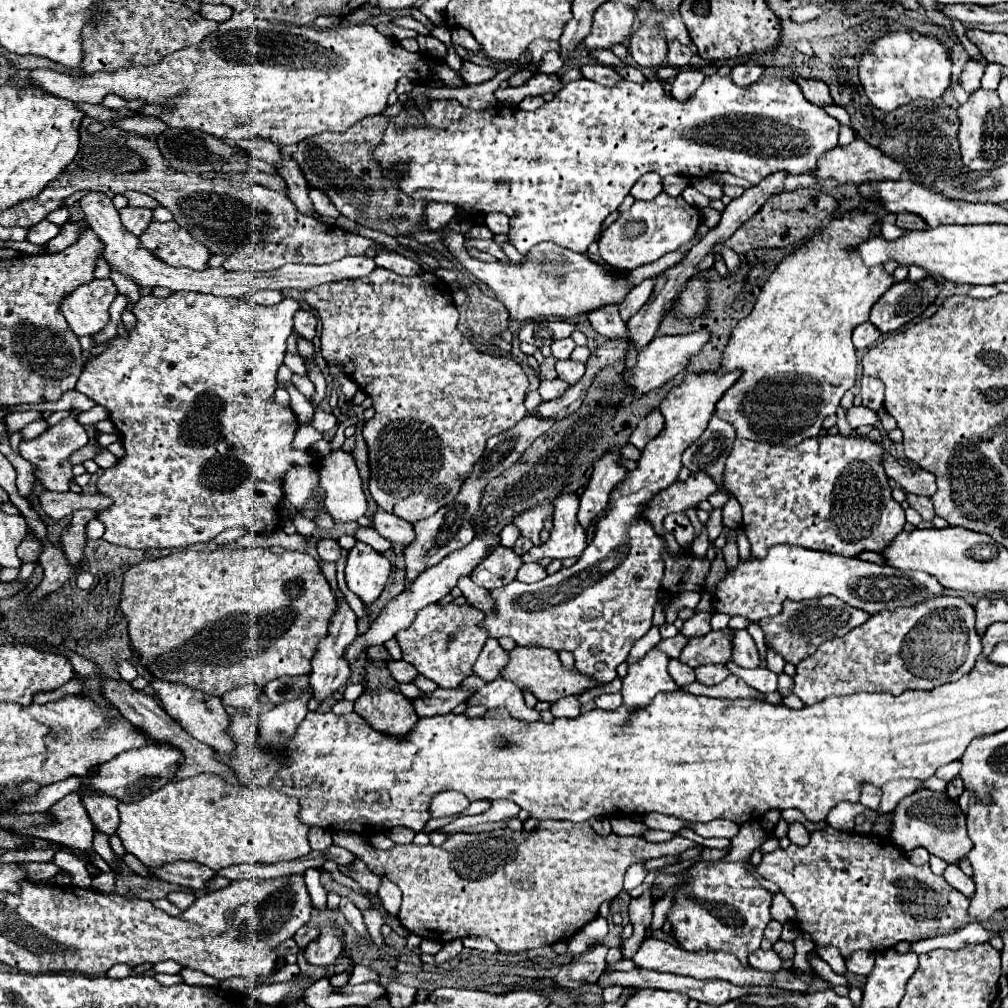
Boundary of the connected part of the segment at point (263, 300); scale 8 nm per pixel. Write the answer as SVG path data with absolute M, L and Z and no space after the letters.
M262 289L262 291L254 291L246 297L246 301L256 303L256 305L276 305L282 301L282 293L280 291L270 291L270 289Z

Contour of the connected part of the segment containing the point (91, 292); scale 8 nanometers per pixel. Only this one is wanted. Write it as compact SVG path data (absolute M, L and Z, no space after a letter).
M94 279L78 287L70 299L64 299L60 311L78 337L96 335L106 327L110 319L108 309L114 295L116 287L110 279Z

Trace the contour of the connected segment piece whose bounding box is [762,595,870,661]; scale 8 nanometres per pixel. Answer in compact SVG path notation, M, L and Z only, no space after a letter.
M832 595L820 599L808 599L808 603L788 599L782 603L782 611L778 615L762 619L762 631L766 635L766 645L774 649L778 655L788 657L788 661L802 661L810 657L822 643L834 637L844 637L856 625L862 625L868 617L870 615L866 611L848 607L844 601Z

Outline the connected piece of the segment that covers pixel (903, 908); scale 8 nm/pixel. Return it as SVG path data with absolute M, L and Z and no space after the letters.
M826 825L822 831L810 835L806 847L790 845L788 849L776 849L762 857L758 873L774 881L782 893L790 899L796 909L796 925L802 933L810 935L816 947L834 945L840 949L842 957L848 959L854 951L882 953L900 941L920 941L932 935L950 933L964 927L968 919L968 899L950 887L944 877L930 871L930 865L912 865L904 853L890 857L886 851L886 841L880 837L864 837L852 831L834 831Z

